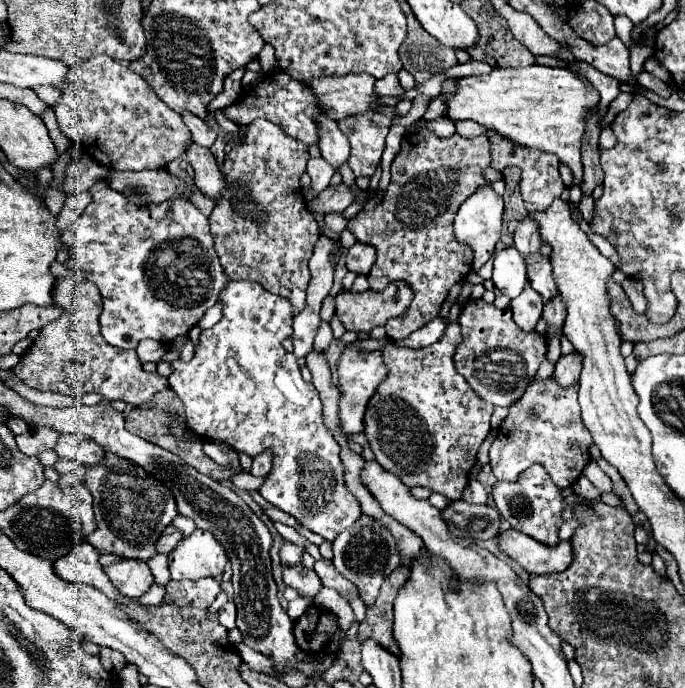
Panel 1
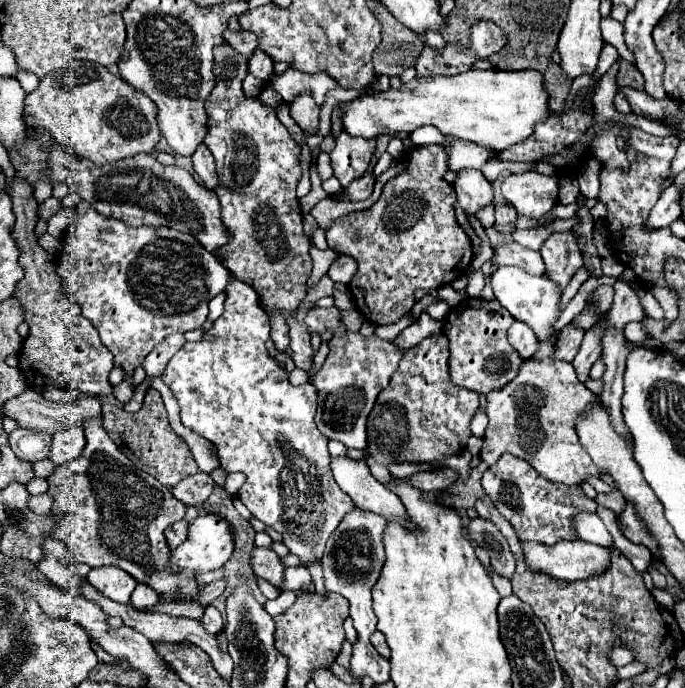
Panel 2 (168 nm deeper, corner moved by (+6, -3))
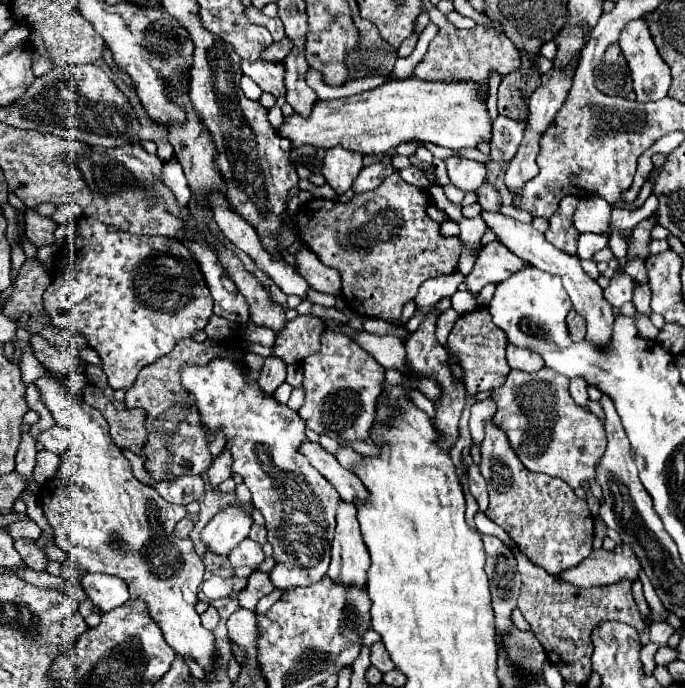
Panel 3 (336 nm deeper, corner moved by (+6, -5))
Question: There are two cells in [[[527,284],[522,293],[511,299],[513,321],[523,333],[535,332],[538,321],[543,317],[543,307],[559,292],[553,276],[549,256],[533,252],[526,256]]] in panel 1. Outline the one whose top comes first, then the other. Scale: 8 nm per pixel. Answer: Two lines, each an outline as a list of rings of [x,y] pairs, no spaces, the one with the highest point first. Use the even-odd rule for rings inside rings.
[[[533,252],[526,256],[527,282],[536,291],[540,293],[543,302],[556,296],[559,292],[553,276],[552,262],[549,256],[544,256],[541,252]]]
[[[527,283],[522,293],[511,299],[509,309],[512,310],[513,321],[523,333],[535,332],[538,321],[543,317],[545,303],[540,295]]]

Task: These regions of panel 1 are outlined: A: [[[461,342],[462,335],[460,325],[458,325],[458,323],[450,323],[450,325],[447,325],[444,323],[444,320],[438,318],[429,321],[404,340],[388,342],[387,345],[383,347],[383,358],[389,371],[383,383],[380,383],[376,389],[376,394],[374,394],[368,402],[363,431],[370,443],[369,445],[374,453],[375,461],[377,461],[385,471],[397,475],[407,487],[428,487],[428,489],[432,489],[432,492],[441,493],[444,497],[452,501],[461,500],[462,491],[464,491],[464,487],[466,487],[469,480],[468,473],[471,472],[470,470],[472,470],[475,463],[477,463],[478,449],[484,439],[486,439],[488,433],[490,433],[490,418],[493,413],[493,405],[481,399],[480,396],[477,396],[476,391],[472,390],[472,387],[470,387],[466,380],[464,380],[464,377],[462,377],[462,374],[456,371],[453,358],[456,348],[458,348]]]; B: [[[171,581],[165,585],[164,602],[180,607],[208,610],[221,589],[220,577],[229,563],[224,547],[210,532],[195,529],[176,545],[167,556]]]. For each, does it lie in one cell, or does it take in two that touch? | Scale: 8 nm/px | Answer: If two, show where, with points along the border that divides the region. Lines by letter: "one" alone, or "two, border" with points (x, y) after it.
A: two, border (447, 325), (437, 340), (421, 348), (399, 346), (392, 342)
B: two, border (218, 579), (205, 576), (195, 579), (182, 578), (171, 580)

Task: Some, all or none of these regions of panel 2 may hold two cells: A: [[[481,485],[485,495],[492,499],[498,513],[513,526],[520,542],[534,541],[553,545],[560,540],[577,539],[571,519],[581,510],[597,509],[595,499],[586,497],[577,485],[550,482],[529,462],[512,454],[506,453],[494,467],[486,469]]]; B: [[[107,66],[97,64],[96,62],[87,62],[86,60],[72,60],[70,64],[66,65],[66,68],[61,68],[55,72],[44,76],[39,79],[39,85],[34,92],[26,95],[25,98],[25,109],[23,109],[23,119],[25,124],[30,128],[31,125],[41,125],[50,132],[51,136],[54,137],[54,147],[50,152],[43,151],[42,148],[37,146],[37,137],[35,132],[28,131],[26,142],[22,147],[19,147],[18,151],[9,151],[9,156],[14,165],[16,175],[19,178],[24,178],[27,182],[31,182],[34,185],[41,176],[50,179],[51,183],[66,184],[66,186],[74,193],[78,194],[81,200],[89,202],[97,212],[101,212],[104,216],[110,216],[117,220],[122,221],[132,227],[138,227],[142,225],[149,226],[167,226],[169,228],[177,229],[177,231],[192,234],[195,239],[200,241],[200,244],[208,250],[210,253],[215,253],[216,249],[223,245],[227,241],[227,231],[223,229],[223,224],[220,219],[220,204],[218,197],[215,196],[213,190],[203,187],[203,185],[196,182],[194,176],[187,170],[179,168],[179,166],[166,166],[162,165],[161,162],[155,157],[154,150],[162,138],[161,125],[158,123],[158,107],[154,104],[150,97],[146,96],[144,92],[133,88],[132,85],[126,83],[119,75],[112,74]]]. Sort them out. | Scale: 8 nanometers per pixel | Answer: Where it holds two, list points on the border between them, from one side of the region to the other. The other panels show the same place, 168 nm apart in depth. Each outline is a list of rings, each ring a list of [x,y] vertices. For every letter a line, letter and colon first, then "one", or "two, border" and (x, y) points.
A: one
B: two, border (55, 143), (70, 145), (79, 155), (99, 164), (116, 162), (136, 154), (154, 155)

